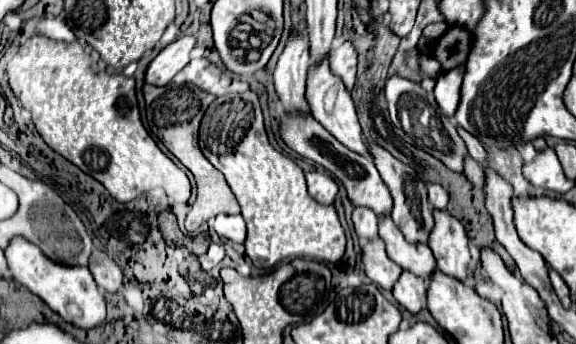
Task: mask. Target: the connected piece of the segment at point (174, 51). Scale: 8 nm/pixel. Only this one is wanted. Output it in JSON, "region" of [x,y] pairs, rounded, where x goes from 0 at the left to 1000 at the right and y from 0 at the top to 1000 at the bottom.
{"region":[[[311,108],[290,131],[259,189],[252,235],[262,247],[290,247],[325,183],[339,131],[339,108]]]}

